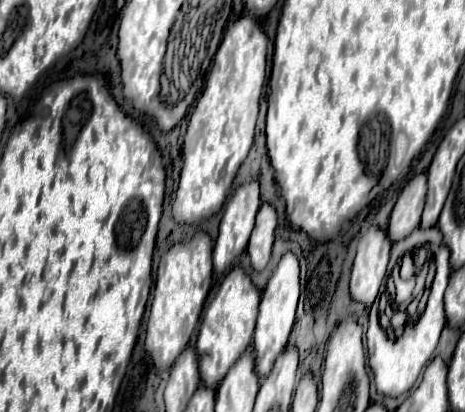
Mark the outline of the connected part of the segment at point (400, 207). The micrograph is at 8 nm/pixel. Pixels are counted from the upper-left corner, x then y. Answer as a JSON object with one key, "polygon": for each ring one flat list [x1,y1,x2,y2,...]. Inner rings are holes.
{"polygon":[[420,173,414,179,410,179,410,183,402,189,394,205,388,227,388,237,392,243,408,237,414,229,418,229,424,201,426,201,426,175]]}

